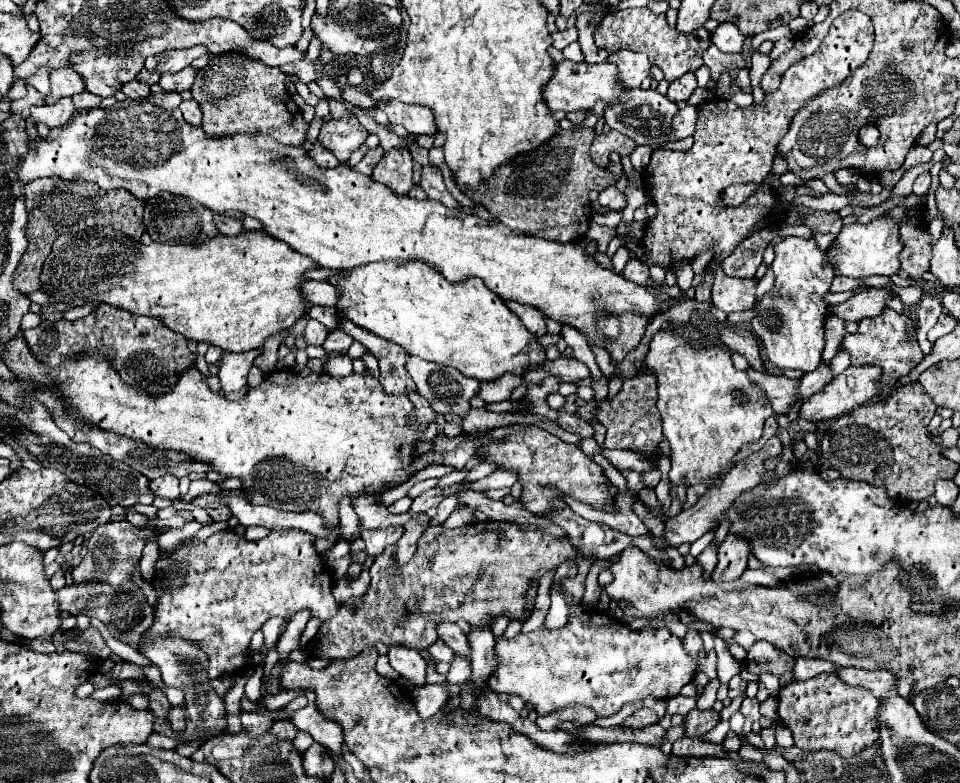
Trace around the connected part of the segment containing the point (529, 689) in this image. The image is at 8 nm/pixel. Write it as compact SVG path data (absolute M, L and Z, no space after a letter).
M565 598L569 604L569 622L563 628L547 630L545 626L529 634L517 634L513 640L497 638L495 656L497 666L491 674L491 690L517 694L525 702L533 704L539 716L553 714L567 706L587 706L595 710L599 718L613 716L627 702L639 702L647 696L671 698L689 684L697 672L697 662L683 650L681 640L673 636L667 628L643 628L631 630L619 620L605 616L601 612L591 612L581 604L575 604L573 598Z

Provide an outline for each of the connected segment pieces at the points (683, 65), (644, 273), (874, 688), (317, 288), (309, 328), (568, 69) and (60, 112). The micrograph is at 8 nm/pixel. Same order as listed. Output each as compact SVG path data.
M627 8L627 10L613 10L601 20L595 32L595 44L607 50L609 54L621 48L629 48L633 52L645 52L651 64L659 66L665 72L665 80L673 82L687 72L695 72L703 64L701 50L709 46L709 32L705 28L699 28L683 36L667 26L665 14L655 14L649 8Z
M629 260L625 270L623 270L623 276L631 282L637 282L637 284L647 284L649 282L649 268L637 260Z
M839 668L837 676L847 684L857 684L863 688L869 688L879 700L883 700L883 694L893 692L897 688L897 678L889 670L861 670L861 668Z
M307 280L303 284L303 292L309 304L319 304L319 306L329 306L335 308L339 300L339 288L327 282L317 282L317 280Z
M307 318L307 326L305 326L305 342L307 344L317 344L319 346L319 344L323 344L327 334L329 332L321 322L317 322L313 318Z
M563 60L563 62L557 64L555 76L547 84L543 96L547 100L547 106L553 112L557 112L557 110L563 110L563 112L579 112L579 110L585 110L585 112L589 112L595 106L595 102L603 100L605 104L611 104L611 102L619 100L625 92L627 92L627 88L619 82L615 64L603 62L603 64L593 64L591 66L591 64L585 64L585 62L575 64L575 62Z
M63 98L59 100L57 104L53 106L35 106L31 108L31 120L33 124L45 124L47 128L59 128L63 124L67 124L71 120L75 112L75 106L73 106L73 100L71 98Z

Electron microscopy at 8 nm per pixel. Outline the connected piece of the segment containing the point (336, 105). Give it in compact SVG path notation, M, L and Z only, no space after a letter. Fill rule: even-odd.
M329 98L329 108L331 108L331 118L333 120L343 120L343 118L349 118L351 116L347 112L347 108L341 102L337 102L335 98Z

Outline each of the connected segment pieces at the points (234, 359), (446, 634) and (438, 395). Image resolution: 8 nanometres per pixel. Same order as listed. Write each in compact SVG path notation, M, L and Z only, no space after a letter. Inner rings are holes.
M259 348L241 354L231 354L231 352L223 354L223 358L217 364L219 366L217 376L221 380L223 392L237 392L247 386L247 374L257 356L259 356Z
M443 622L443 624L437 626L437 632L439 632L439 638L441 638L451 650L455 650L457 656L471 660L471 644L469 644L467 636L459 630L457 624Z
M409 356L407 364L405 364L409 376L413 378L417 392L431 404L431 408L439 414L457 414L457 416L465 416L469 406L469 400L477 394L479 390L479 380L471 380L467 376L463 376L459 370L455 368L447 368L443 364L435 364L435 362L427 362L423 358L417 356Z

